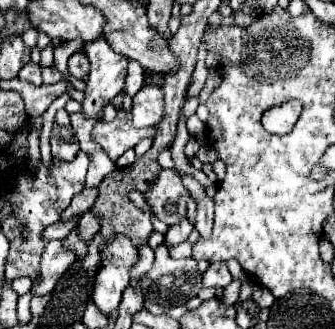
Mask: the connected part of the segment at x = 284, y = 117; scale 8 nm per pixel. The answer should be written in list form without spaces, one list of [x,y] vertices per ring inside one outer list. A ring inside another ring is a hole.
[[[289,100],[281,106],[273,106],[263,114],[263,126],[271,134],[289,134],[295,126],[295,116],[301,114],[301,102]]]

